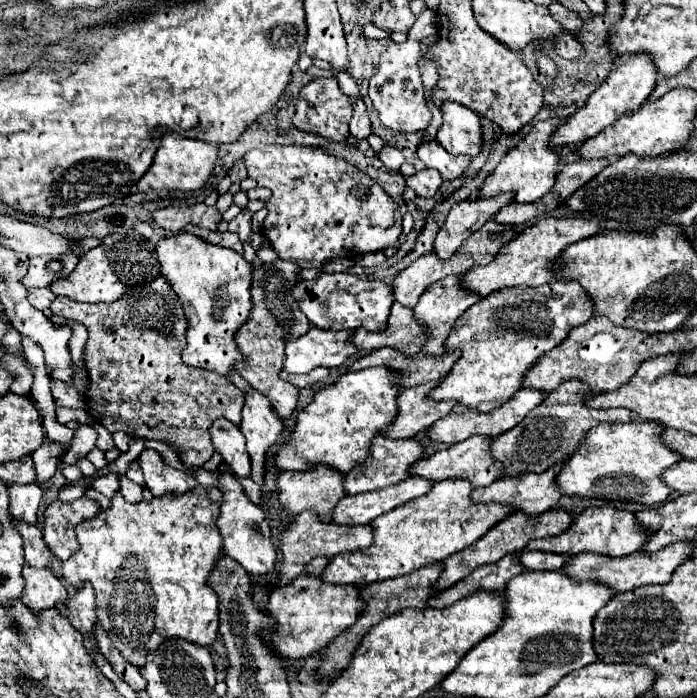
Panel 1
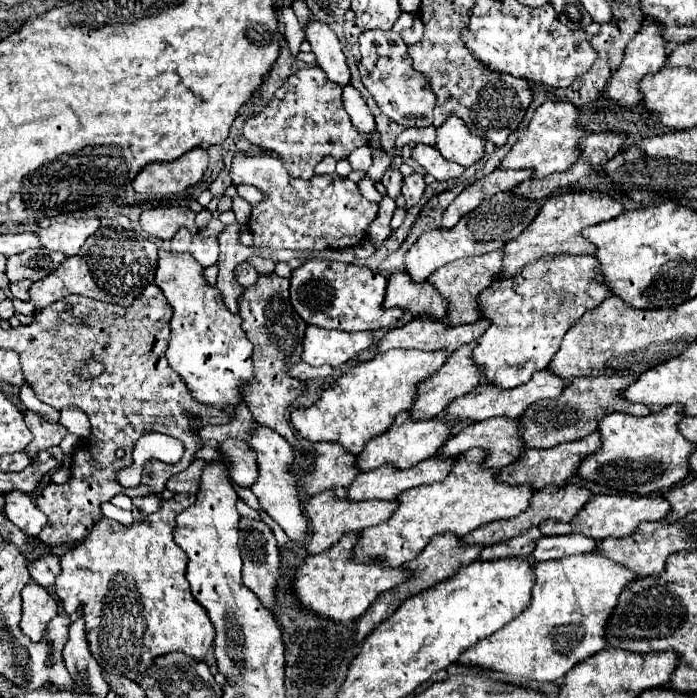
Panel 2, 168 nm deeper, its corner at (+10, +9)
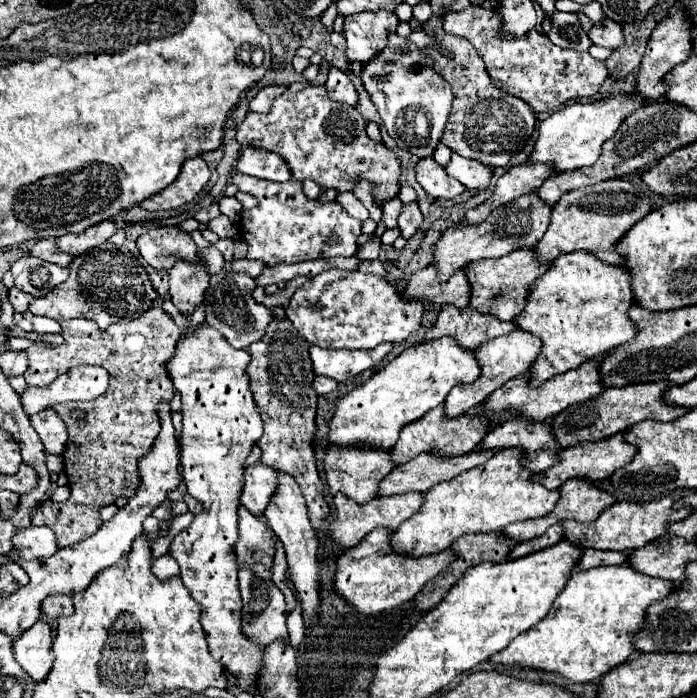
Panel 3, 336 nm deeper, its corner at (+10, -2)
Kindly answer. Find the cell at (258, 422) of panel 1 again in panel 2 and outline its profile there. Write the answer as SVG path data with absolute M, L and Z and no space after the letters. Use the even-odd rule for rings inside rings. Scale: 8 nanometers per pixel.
M260 425L248 439L248 445L258 453L258 481L252 485L252 493L258 497L260 507L284 529L288 539L304 541L304 537L308 533L308 519L302 513L298 485L296 485L296 477L292 473L292 463L296 457L294 449L276 431L264 429Z

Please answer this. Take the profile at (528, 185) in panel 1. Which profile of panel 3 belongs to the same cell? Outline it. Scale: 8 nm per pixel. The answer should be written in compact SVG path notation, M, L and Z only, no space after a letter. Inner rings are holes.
M616 94L612 98L604 98L596 104L574 104L566 106L562 110L552 112L550 118L546 118L540 128L538 128L538 138L534 142L534 150L530 154L530 162L542 162L542 164L552 164L554 174L592 166L602 150L602 144L614 136L618 130L620 122L634 110L638 108L642 100L638 96L626 96L626 94Z

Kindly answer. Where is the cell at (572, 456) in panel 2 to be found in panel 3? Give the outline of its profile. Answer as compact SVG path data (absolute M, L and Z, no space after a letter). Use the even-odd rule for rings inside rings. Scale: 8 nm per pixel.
M622 434L600 440L598 444L576 444L574 448L564 448L562 452L558 452L558 462L544 472L532 474L532 480L540 482L548 490L558 490L570 478L584 478L588 482L596 482L608 478L616 468L630 462L630 456L634 456L634 448L630 448L630 444L622 440Z

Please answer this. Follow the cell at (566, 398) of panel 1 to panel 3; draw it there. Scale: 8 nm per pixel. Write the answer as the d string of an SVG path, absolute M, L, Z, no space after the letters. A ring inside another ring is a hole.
M648 382L648 384L630 384L624 388L606 388L594 400L574 404L574 408L566 408L566 412L552 416L552 420L550 420L552 434L560 448L568 448L568 446L576 446L580 442L604 440L616 432L624 432L630 424L636 424L642 420L670 422L678 416L678 408L666 408L666 404L658 404L658 396L668 386L670 384Z

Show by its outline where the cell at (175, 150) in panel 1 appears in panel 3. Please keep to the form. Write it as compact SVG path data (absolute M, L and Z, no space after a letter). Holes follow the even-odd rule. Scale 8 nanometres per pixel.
M196 156L194 160L186 160L178 180L174 180L174 184L170 184L170 188L156 192L154 196L150 196L150 200L140 202L140 206L144 210L178 208L178 206L194 200L194 196L206 186L208 180L210 180L208 164L204 162L202 156Z

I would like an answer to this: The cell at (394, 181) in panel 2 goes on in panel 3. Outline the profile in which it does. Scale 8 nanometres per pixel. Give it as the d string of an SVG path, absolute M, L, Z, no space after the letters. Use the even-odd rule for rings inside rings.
M396 196L392 200L388 200L384 206L382 206L382 212L384 212L384 222L386 222L386 228L394 228L396 226L396 220L398 220L398 214L400 214L400 208L402 208L402 200Z

